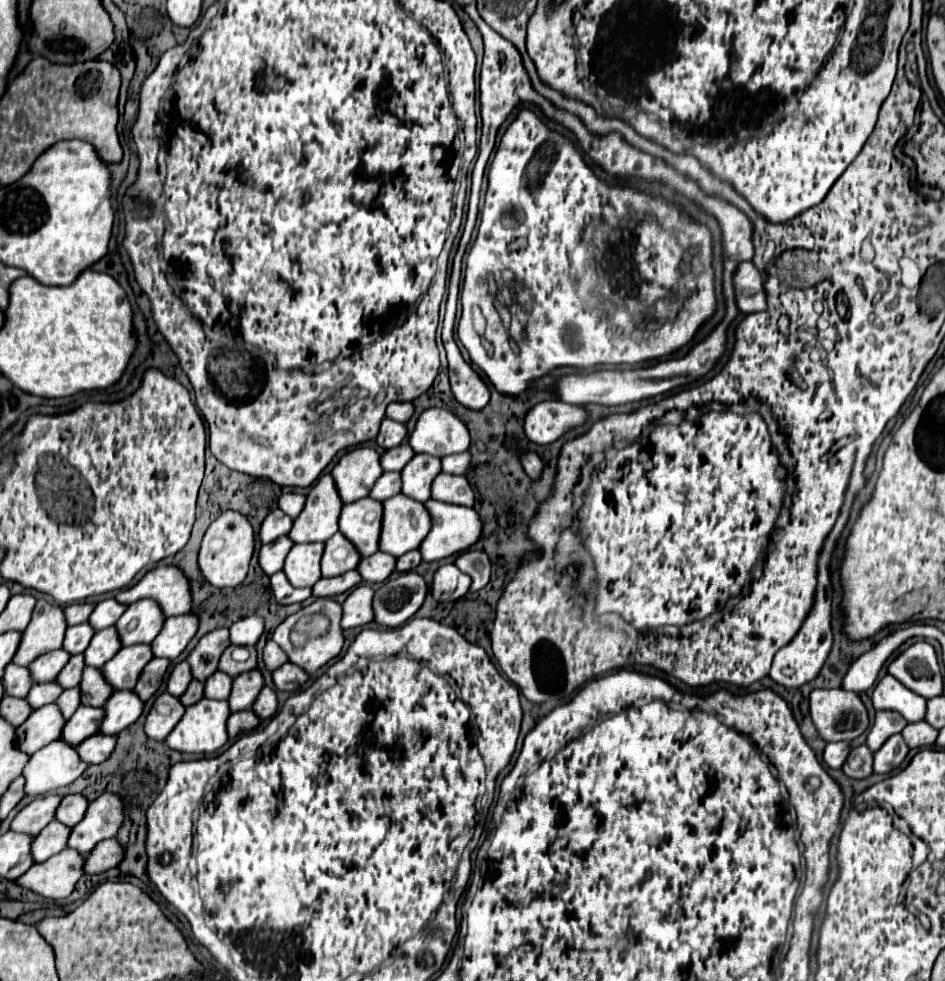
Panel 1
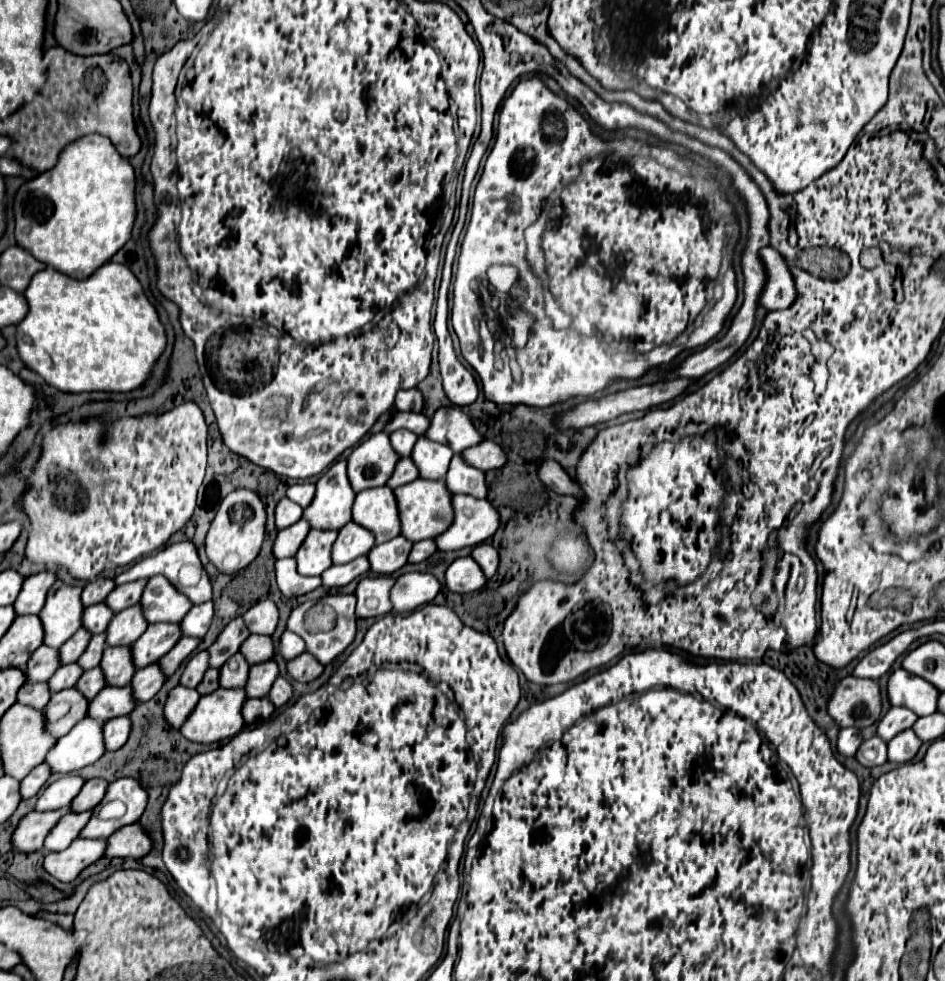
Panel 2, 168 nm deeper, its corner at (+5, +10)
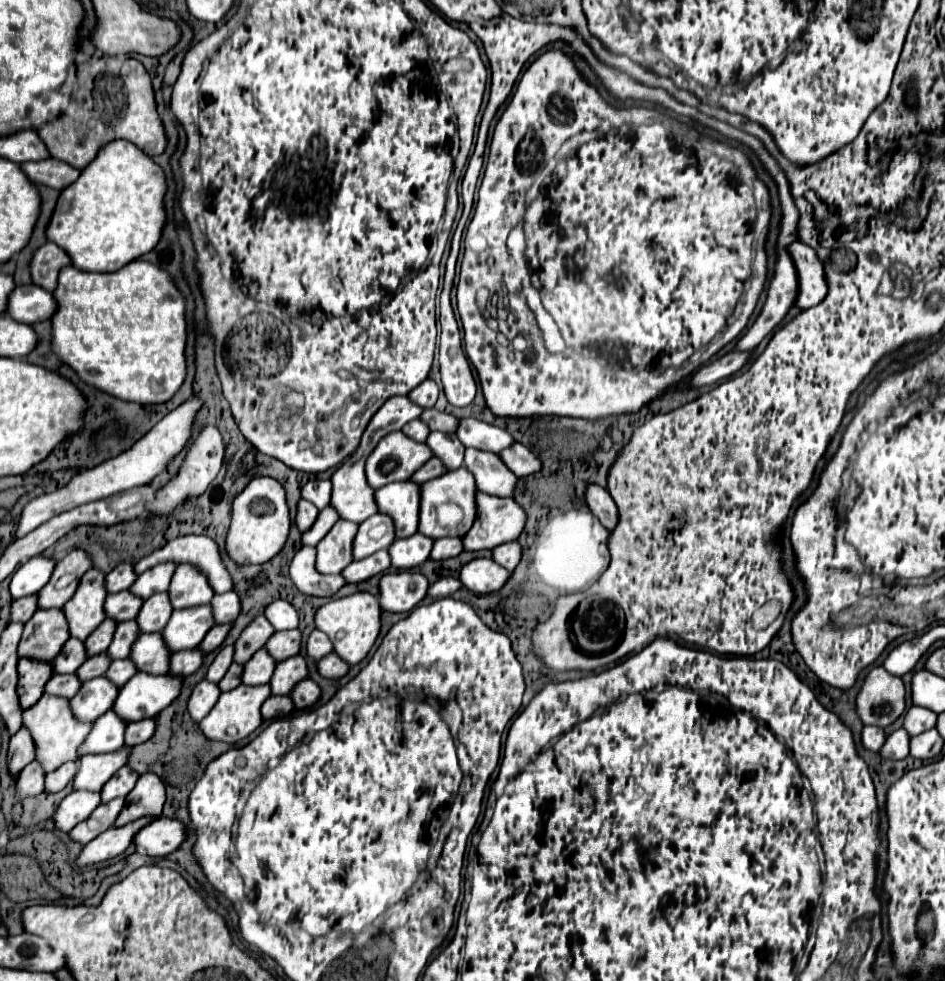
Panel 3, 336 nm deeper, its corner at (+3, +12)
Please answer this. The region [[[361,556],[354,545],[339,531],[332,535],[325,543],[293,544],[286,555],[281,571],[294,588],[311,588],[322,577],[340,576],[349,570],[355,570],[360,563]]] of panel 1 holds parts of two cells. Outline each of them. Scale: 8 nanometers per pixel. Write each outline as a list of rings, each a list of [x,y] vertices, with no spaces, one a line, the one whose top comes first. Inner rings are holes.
[[[339,531],[324,543],[320,566],[323,577],[340,576],[349,570],[355,570],[361,556],[354,545]]]
[[[324,543],[293,544],[281,571],[294,588],[311,588],[322,578],[320,561]]]

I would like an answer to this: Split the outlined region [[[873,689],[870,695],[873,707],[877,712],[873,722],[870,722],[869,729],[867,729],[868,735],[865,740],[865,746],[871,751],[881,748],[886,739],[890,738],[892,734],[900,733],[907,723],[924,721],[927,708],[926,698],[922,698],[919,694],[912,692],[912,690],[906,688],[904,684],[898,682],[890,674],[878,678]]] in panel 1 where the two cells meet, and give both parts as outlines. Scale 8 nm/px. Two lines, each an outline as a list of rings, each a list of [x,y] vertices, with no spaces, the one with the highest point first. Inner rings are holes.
[[[892,675],[878,678],[873,689],[870,695],[875,710],[898,712],[906,723],[924,721],[927,699],[906,688]]]
[[[882,710],[875,714],[876,717],[873,722],[870,722],[869,729],[867,729],[868,735],[865,740],[865,746],[871,751],[881,748],[886,739],[892,734],[900,733],[907,724],[905,718],[898,712]]]

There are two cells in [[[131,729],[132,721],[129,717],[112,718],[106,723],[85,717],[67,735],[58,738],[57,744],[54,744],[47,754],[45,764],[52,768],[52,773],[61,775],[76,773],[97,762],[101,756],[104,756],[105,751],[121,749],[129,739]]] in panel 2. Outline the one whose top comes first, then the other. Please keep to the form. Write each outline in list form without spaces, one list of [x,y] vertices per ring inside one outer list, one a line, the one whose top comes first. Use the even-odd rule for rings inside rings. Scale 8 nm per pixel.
[[[85,717],[67,735],[58,738],[45,764],[52,768],[52,773],[72,774],[97,762],[105,751],[104,723]]]
[[[117,717],[104,723],[106,751],[116,751],[129,739],[132,721],[129,717]]]

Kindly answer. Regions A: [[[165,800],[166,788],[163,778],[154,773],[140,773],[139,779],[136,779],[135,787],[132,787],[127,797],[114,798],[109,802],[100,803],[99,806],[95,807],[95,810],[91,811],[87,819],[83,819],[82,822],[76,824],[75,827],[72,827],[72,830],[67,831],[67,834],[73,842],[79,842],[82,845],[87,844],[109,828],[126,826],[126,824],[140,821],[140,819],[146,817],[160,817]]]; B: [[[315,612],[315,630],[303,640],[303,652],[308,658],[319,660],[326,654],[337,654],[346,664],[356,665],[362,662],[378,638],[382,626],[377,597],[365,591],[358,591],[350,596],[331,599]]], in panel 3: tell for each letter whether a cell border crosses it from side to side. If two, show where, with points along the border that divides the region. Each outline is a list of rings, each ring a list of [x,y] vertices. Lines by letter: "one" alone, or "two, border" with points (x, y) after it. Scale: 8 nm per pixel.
A: two, border (126, 797), (123, 806), (112, 822), (112, 826)
B: two, border (316, 629), (322, 631), (330, 639), (332, 652)

